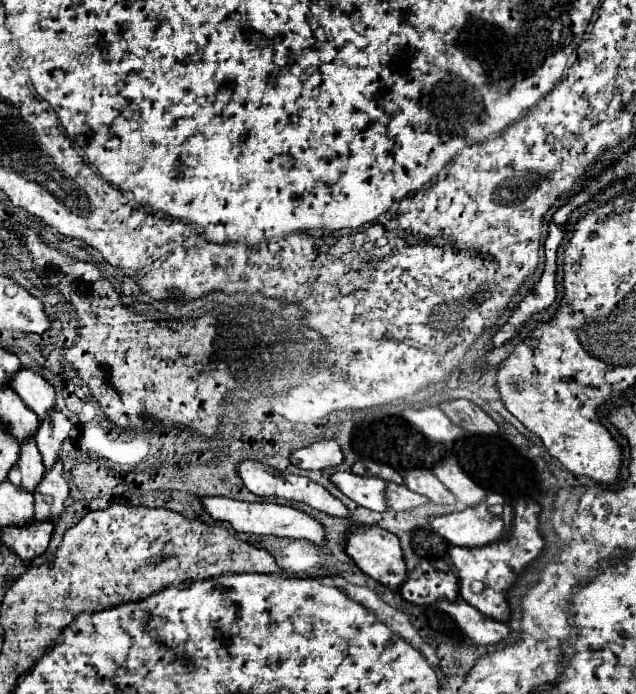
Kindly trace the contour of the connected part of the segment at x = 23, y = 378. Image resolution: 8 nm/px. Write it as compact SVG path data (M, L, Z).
M22 366L10 380L10 384L14 386L14 390L18 392L18 396L24 400L24 404L30 406L30 410L34 410L38 414L38 418L46 416L46 412L50 408L54 408L54 388L52 384L42 378L38 372Z

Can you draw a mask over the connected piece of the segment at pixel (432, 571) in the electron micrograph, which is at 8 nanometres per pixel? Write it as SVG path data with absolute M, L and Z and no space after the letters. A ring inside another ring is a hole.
M422 560L418 568L408 572L406 582L400 586L400 596L412 604L432 604L436 600L458 598L458 578L452 568L440 560Z

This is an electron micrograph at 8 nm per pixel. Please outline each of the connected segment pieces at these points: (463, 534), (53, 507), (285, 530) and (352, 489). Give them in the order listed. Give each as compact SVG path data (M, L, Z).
M488 492L482 504L476 504L476 506L470 506L452 514L432 516L428 518L428 524L434 532L438 532L444 540L448 540L454 546L466 546L466 548L486 546L494 540L500 540L502 536L508 536L510 524L512 524L512 508L504 496L498 496L496 492Z
M62 460L44 472L40 484L34 490L34 518L36 520L54 520L62 514L64 502L68 498L68 482L62 476Z
M204 496L202 506L206 514L210 514L214 520L230 522L236 532L248 532L248 534L272 534L272 536L284 536L284 538L306 538L318 546L324 542L324 528L302 510L296 510L292 506L284 504L270 504L270 502L240 502L226 496Z
M334 472L330 476L330 482L350 500L354 500L356 504L376 510L376 512L384 512L386 504L384 504L384 488L386 482L382 478L376 476L356 476L352 472Z

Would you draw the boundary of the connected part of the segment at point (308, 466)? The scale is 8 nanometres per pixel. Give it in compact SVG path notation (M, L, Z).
M320 440L306 448L294 450L290 462L302 470L322 470L342 462L342 450L336 440Z

